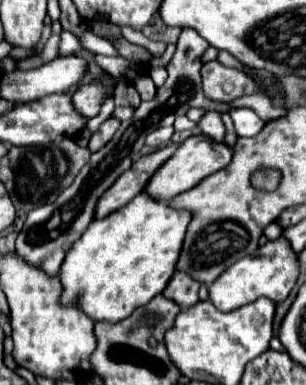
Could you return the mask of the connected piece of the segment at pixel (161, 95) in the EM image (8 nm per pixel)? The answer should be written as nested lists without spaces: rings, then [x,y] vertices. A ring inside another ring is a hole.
[[[182,29],[180,39],[176,43],[176,53],[174,53],[172,61],[166,65],[168,79],[158,89],[156,97],[152,101],[142,101],[140,107],[136,109],[136,113],[130,119],[122,121],[120,129],[108,141],[108,145],[102,147],[100,151],[92,153],[90,161],[80,169],[76,179],[72,181],[72,185],[68,189],[64,189],[54,203],[40,205],[40,207],[36,207],[36,209],[32,209],[28,213],[24,229],[18,233],[18,239],[16,239],[16,253],[28,265],[42,269],[50,277],[58,273],[58,269],[60,269],[68,249],[72,247],[72,243],[78,241],[80,235],[90,225],[90,221],[94,217],[96,201],[118,179],[118,175],[124,173],[132,165],[132,159],[134,159],[132,153],[138,155],[138,151],[142,149],[144,139],[146,139],[146,135],[150,131],[154,131],[154,129],[158,129],[162,125],[172,125],[176,117],[186,115],[186,111],[192,109],[192,107],[202,107],[206,111],[220,111],[220,113],[226,113],[230,107],[250,107],[264,121],[274,121],[274,119],[278,119],[278,117],[282,117],[286,113],[286,109],[274,107],[270,103],[270,99],[264,97],[262,93],[252,95],[252,97],[244,97],[244,99],[236,99],[230,105],[216,103],[216,101],[210,101],[208,97],[204,97],[202,85],[200,85],[200,67],[202,67],[200,57],[206,51],[206,47],[208,47],[208,43],[204,43],[204,39],[200,39],[200,35],[196,35],[196,31]]]

